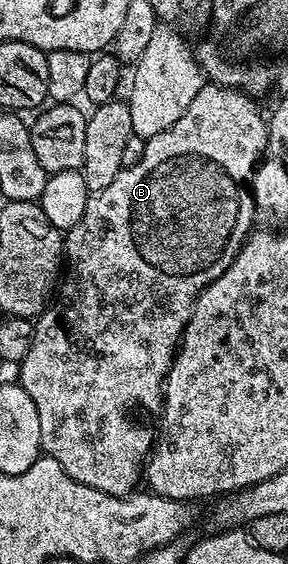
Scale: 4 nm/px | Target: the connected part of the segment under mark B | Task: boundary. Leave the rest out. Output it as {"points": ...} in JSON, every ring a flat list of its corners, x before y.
{"points":[[205,83,197,95,193,95,193,103,173,123,171,129,161,131,157,135,146,138,143,143,143,154,133,167,121,168,113,180,103,191,90,194,85,203,85,215,65,233,65,276,61,281,63,298,59,302,48,304,34,322,31,346,28,354,17,365,17,381,33,399,37,407,38,420,41,423,42,452,48,457,57,459,61,467,77,483,85,483,85,487,93,487,97,491,105,491,109,495,128,497,140,488,141,478,145,473,145,462,153,448,152,430,139,429,131,412,140,405,143,409,158,410,163,404,163,382,173,363,183,332,191,318,195,301,213,279,217,279,233,263,233,259,241,251,243,240,252,232,256,220,255,204,251,198,251,177,255,167,264,156,267,147,267,123,265,113,258,109,256,98,247,96,240,89,230,89,224,85]]}

